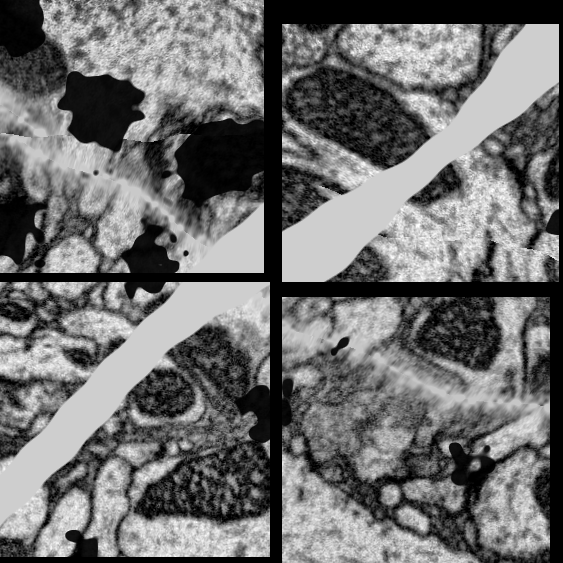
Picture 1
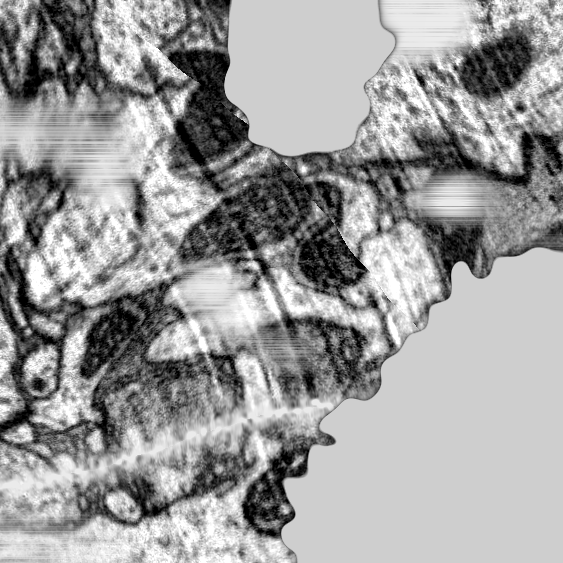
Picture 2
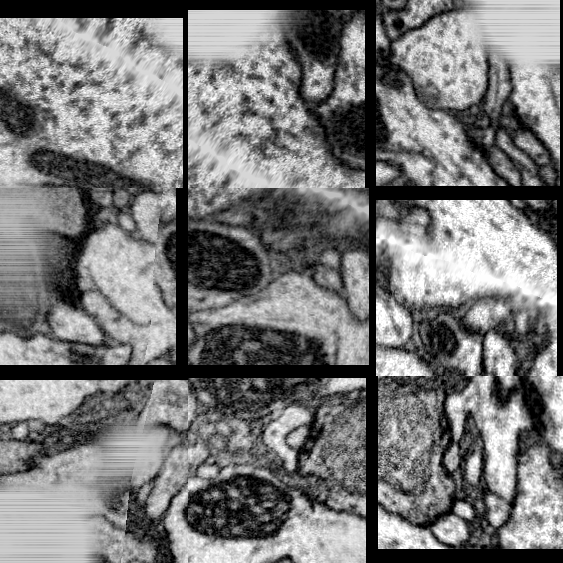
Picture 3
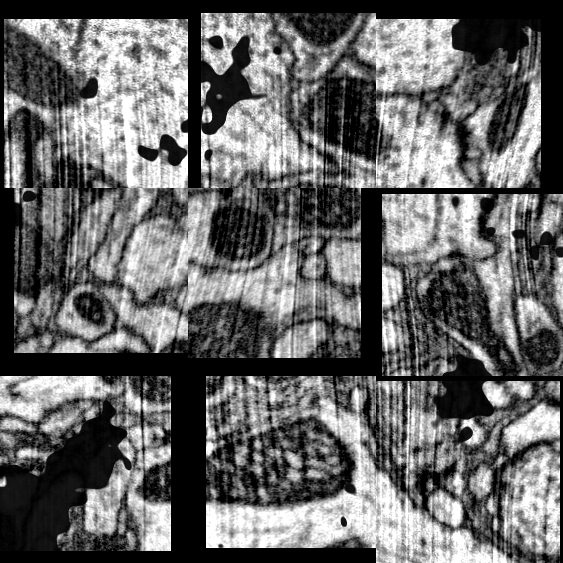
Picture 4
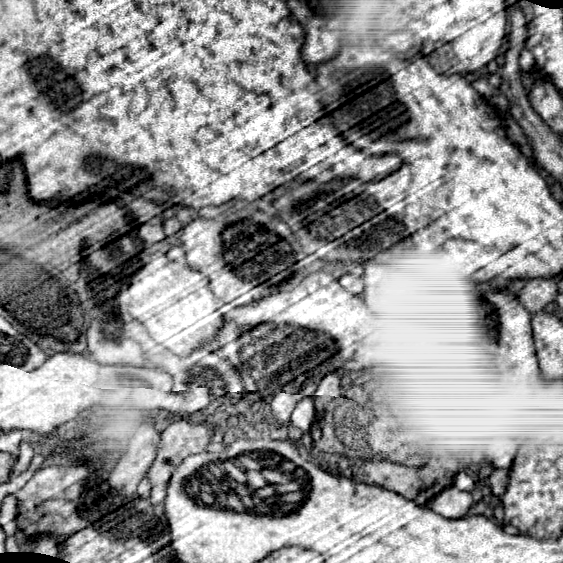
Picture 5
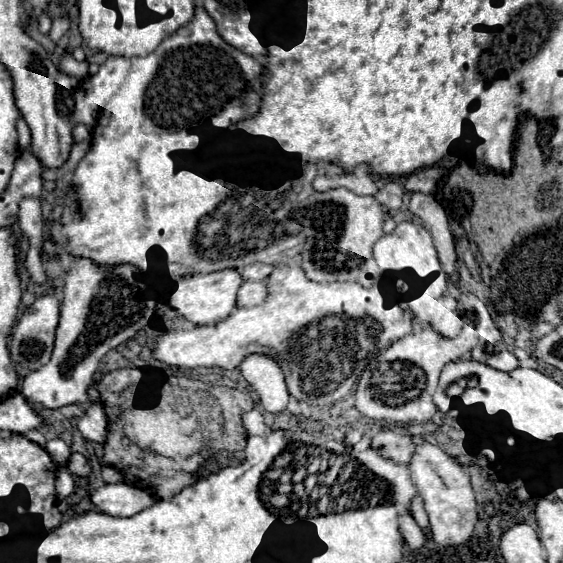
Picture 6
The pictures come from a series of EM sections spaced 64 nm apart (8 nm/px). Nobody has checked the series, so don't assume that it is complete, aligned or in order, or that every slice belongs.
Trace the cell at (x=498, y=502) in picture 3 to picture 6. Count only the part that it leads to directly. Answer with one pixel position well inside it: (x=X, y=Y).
(x=65, y=484)

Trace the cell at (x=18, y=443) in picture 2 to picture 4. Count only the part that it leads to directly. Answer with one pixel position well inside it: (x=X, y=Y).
(x=543, y=422)

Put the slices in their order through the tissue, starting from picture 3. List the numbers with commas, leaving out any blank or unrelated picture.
3, 5, 2, 6, 4, 1

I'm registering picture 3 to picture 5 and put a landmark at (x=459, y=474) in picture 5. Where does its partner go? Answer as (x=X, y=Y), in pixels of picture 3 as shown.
(x=456, y=497)

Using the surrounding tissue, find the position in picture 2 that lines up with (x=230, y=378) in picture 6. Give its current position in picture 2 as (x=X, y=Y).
(x=219, y=362)

